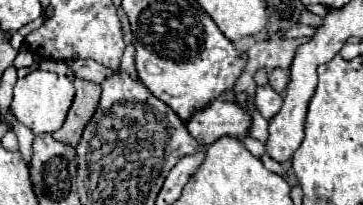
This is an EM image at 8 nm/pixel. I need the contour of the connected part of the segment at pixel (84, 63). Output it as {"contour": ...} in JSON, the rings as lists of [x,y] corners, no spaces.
{"contour":[[[76,59],[74,71],[76,71],[76,77],[82,77],[82,79],[88,79],[94,83],[102,83],[104,79],[108,79],[114,73],[114,69],[104,67],[92,59]]]}

